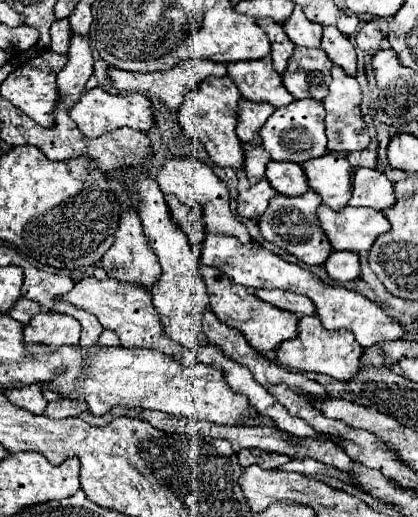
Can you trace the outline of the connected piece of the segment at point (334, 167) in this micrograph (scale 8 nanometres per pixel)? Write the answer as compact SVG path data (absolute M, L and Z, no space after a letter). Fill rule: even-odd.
M325 154L321 158L305 162L303 170L309 178L311 190L315 190L323 198L325 206L333 210L347 206L351 198L353 168L345 158L337 158L337 154Z

